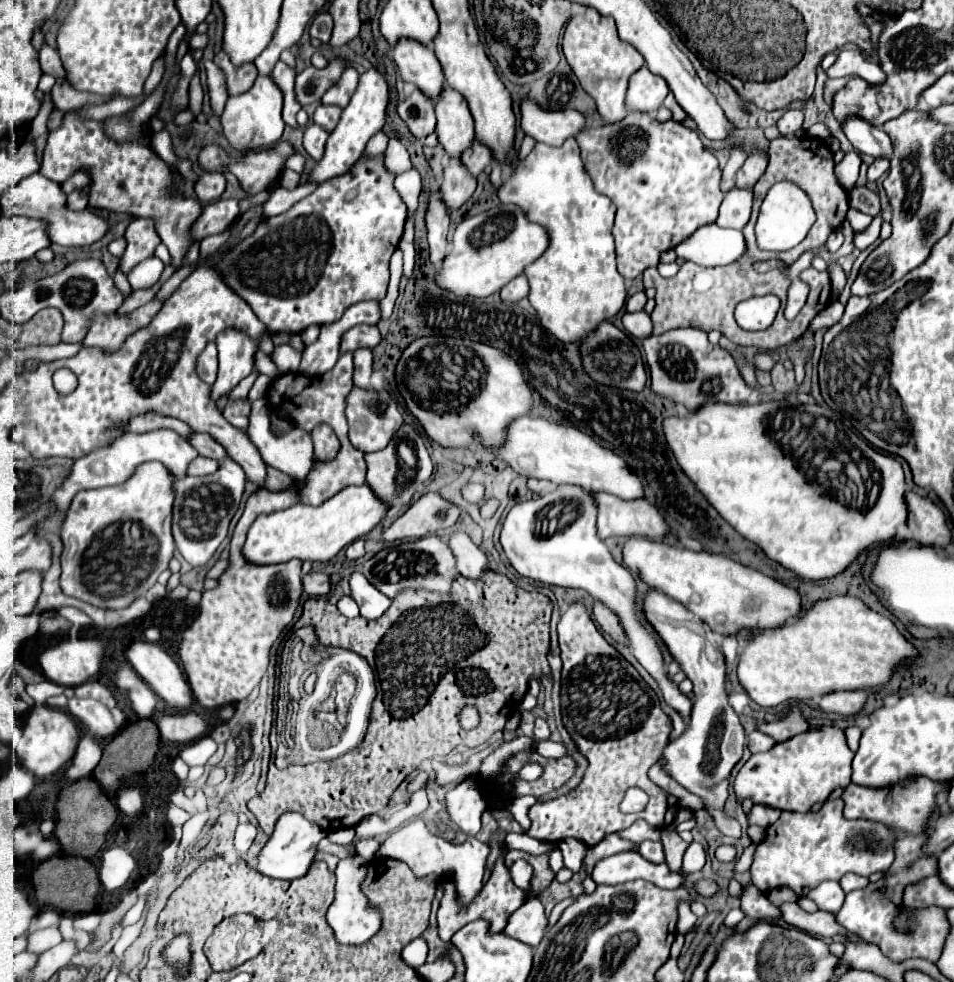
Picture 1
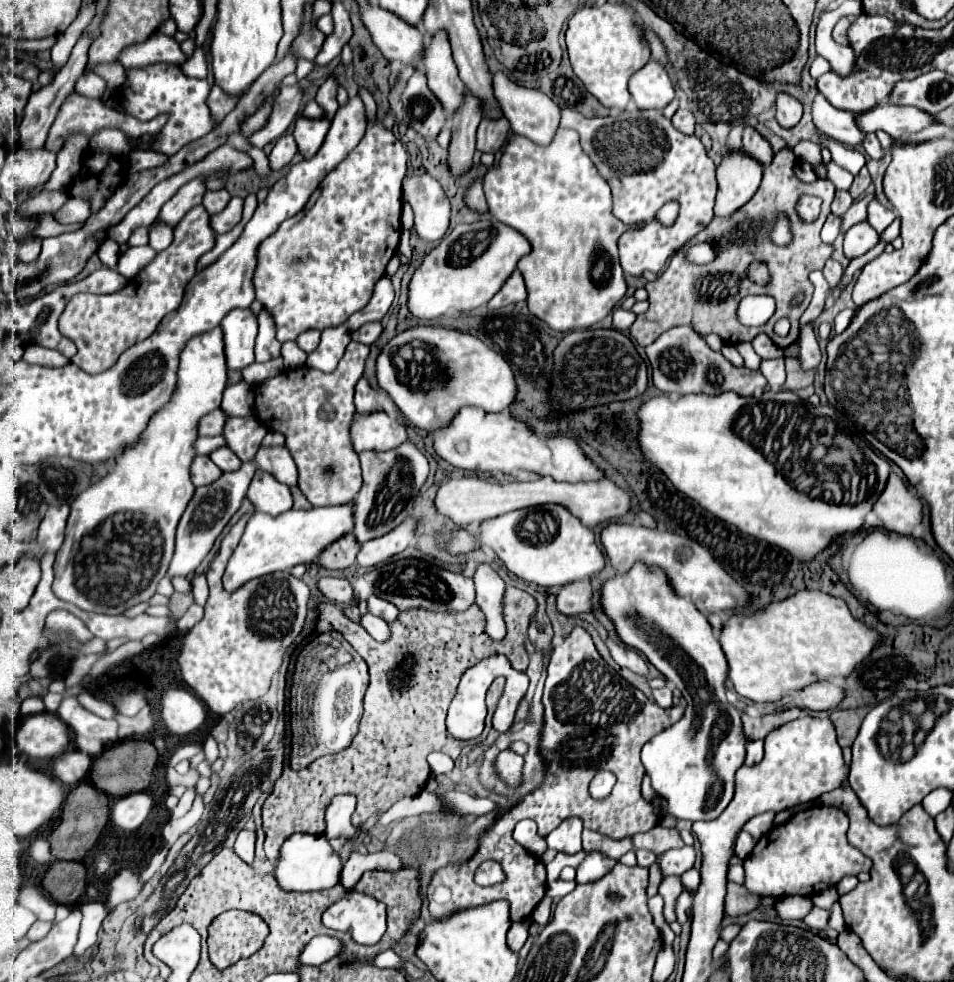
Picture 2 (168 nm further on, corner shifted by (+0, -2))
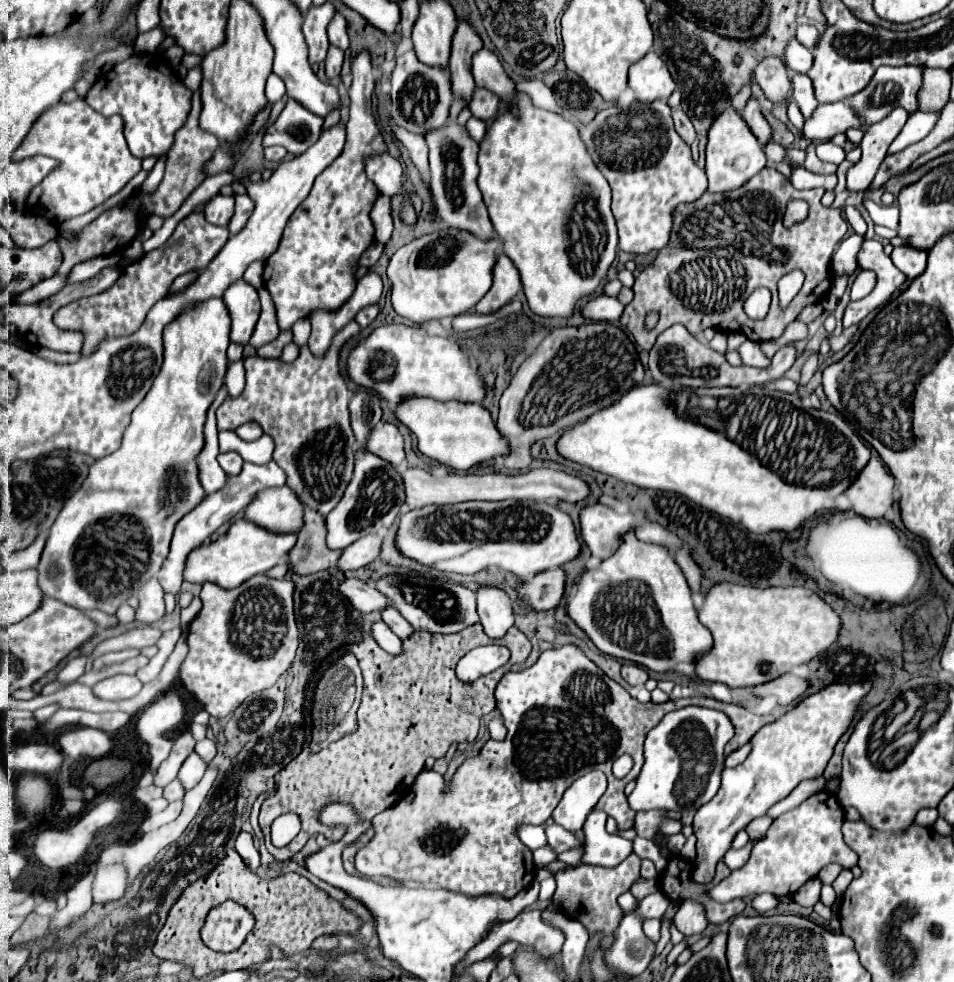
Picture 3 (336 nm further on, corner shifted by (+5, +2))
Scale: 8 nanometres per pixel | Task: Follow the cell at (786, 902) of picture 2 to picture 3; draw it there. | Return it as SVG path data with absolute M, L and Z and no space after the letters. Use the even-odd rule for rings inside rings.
M772 893L756 895L756 897L754 897L754 901L752 901L752 907L754 907L758 913L774 911L778 905L782 905L782 899L780 899L778 895L772 895Z

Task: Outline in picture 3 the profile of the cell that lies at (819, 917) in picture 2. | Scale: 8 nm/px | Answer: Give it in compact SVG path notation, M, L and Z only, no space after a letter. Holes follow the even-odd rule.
M816 877L814 881L808 881L808 885L804 885L800 891L796 891L792 899L802 907L814 907L820 901L820 887L820 879Z

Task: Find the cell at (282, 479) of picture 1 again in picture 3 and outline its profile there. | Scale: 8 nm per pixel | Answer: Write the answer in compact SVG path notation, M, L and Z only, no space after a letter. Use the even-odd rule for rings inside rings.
M304 505L304 529L298 535L306 535L306 539L298 539L290 551L290 565L298 575L318 573L336 565L340 551L330 551L326 547L324 517L308 509L308 505Z

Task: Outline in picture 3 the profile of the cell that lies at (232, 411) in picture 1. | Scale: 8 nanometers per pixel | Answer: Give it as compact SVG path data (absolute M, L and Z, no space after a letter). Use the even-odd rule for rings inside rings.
M236 361L228 367L228 373L226 373L226 387L228 387L228 393L232 397L238 397L244 389L244 367L242 367L242 361Z

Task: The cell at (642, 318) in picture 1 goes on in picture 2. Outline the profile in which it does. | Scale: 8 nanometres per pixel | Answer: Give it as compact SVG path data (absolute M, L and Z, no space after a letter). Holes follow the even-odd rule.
M619 305L613 309L613 327L617 331L627 331L629 325L633 325L633 321L635 321L635 313L633 311L625 311Z

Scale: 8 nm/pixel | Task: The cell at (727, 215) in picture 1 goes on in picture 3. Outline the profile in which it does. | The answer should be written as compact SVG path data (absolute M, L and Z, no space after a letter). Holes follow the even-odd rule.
M728 107L708 131L708 145L706 145L706 175L708 175L708 191L710 193L726 193L738 189L746 181L750 181L762 167L766 165L766 155L762 145L752 135L750 127L744 119Z

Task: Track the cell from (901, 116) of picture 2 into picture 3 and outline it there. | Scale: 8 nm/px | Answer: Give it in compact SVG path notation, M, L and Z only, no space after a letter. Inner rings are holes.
M838 101L838 103L828 103L820 105L810 119L806 119L802 135L810 141L822 141L830 139L838 133L846 133L846 129L856 127L856 129L866 129L860 125L860 117L852 113L852 105L848 101Z

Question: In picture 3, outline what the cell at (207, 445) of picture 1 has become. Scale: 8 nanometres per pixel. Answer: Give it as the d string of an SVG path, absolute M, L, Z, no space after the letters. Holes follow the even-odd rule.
M220 453L218 455L218 463L220 467L226 471L226 475L238 475L242 471L242 457L238 453Z

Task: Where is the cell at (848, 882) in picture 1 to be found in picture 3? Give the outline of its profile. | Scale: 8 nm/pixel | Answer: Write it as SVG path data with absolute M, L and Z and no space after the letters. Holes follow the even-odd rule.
M842 869L842 873L836 877L836 881L832 883L832 887L834 887L834 891L838 893L838 897L844 893L844 889L850 885L850 881L852 881L852 873L850 873L850 869Z

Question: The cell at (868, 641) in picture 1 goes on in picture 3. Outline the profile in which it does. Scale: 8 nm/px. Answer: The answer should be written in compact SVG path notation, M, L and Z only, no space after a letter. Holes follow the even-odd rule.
M734 583L714 585L698 617L710 629L714 647L696 661L696 673L704 681L718 681L732 689L768 683L792 667L812 661L838 641L842 625L840 615L810 589L756 589Z

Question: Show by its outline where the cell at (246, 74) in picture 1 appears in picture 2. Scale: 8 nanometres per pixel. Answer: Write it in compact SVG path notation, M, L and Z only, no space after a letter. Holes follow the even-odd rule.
M217 85L211 87L211 93L209 93L209 97L207 97L207 105L209 105L209 109L211 109L211 115L213 115L215 125L219 125L219 123L223 121L223 117L233 111L233 105L237 105L237 101L239 101L237 97L223 95Z

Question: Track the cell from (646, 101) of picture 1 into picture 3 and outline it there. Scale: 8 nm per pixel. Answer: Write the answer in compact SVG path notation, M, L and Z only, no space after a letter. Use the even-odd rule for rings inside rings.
M654 53L642 57L638 63L630 67L628 85L636 93L636 99L644 103L652 103L656 99L668 101L670 93L676 87L666 63Z

